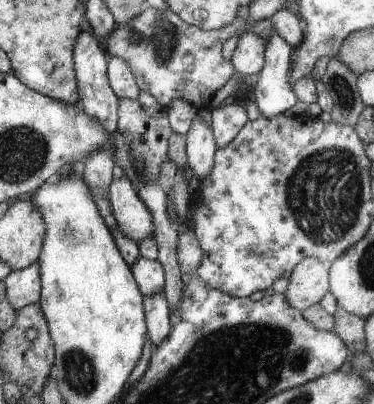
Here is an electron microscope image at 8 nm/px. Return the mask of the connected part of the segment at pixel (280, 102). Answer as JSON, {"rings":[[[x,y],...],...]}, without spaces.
{"rings":[[[273,29],[266,44],[265,65],[253,83],[253,102],[263,118],[278,117],[298,102],[289,78],[294,50]]]}

